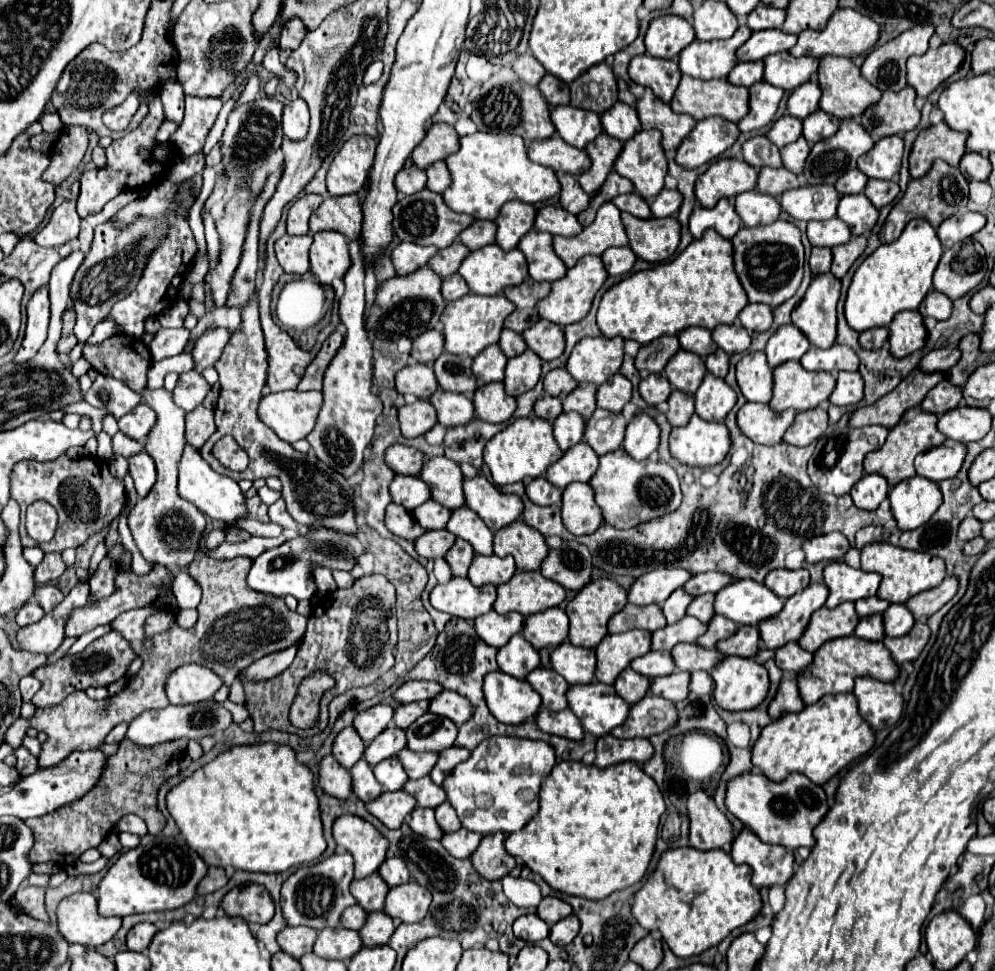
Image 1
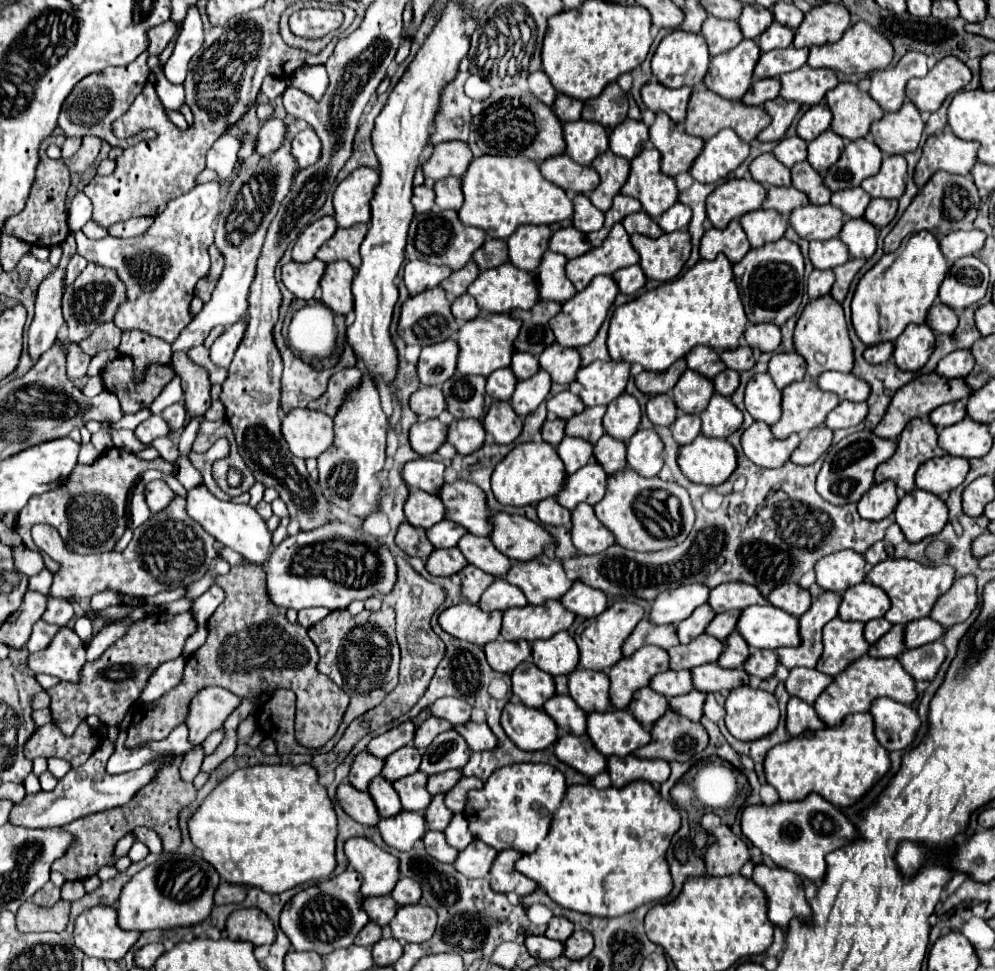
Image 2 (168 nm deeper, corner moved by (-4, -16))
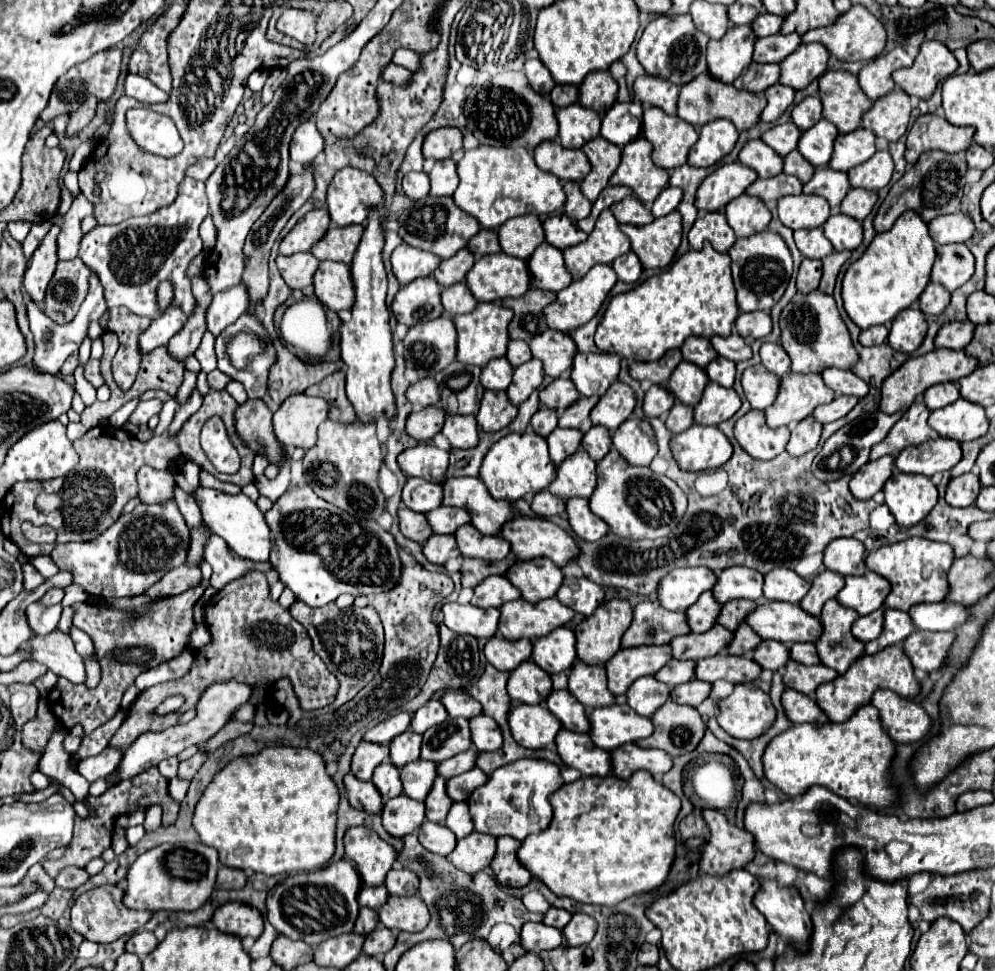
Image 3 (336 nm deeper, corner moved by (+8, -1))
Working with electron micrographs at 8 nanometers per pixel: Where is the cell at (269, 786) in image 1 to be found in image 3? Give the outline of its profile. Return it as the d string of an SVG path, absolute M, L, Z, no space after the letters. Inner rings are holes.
M268 747L258 755L238 757L228 763L200 797L192 823L200 841L218 851L222 865L264 875L290 875L296 871L316 871L330 861L336 849L338 803L338 787L326 773L320 753L296 747Z

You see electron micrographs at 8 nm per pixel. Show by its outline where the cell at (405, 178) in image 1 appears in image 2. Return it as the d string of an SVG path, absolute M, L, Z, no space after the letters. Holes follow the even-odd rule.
M416 186L414 188L414 196L412 196L412 204L416 208L418 214L422 212L428 212L432 206L434 206L434 190L428 188L428 186Z

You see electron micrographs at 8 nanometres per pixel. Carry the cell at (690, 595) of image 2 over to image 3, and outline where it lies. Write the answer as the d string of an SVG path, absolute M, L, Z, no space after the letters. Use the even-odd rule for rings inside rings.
M684 567L684 569L674 569L672 573L668 573L668 577L664 577L660 581L658 587L658 599L662 603L662 607L670 609L670 611L686 611L688 605L694 605L700 597L700 593L710 591L712 585L716 585L716 573L708 567Z

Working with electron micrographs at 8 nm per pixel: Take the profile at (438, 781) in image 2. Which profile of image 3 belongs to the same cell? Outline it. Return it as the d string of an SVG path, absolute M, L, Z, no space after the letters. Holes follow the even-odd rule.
M472 747L472 749L464 751L464 753L460 753L460 755L452 757L452 759L448 759L448 761L440 763L438 773L440 773L442 777L446 777L446 779L456 777L456 775L460 775L460 773L466 773L468 769L474 769L474 767L476 767L476 757L478 757L478 749Z

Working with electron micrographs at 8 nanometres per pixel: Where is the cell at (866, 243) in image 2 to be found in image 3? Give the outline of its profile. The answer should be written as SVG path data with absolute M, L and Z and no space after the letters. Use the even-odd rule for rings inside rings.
M842 213L832 215L822 229L826 239L834 245L836 251L844 251L844 249L852 251L862 243L862 223Z

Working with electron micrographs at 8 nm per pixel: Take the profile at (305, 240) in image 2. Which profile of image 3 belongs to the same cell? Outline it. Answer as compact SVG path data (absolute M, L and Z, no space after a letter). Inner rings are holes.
M314 209L304 215L294 229L282 239L280 255L294 255L300 251L310 251L310 247L324 237L324 231L330 229L330 217L326 209Z

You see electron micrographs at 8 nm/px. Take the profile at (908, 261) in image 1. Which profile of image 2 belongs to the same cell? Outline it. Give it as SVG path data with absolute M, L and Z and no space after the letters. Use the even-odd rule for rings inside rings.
M922 230L904 238L902 246L892 254L884 254L856 286L852 298L852 326L858 338L866 346L894 342L908 324L924 324L946 272L948 262L940 252L938 240L930 232Z

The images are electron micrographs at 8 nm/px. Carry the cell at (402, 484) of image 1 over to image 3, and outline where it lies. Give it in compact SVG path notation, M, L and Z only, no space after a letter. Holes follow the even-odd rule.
M418 477L408 479L402 491L402 503L418 513L428 513L440 507L442 497L444 497L444 491L440 483L430 483Z

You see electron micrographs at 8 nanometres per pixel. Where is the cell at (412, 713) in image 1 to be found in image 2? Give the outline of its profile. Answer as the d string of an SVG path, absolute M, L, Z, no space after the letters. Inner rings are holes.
M430 716L428 720L424 720L424 722L416 728L416 736L414 736L412 744L414 744L414 748L418 748L418 750L422 752L440 732L450 730L450 728L452 728L450 722L446 722L446 720L442 720L442 718Z

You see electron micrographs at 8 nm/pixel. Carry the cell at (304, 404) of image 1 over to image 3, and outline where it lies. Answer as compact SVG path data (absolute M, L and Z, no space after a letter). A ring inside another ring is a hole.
M292 395L274 413L274 433L286 447L310 449L316 445L318 425L328 419L328 409L330 401L322 397Z

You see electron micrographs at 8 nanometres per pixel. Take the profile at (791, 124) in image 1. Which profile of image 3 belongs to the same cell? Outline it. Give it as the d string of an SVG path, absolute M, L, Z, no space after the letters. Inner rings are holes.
M790 121L790 123L784 123L784 125L776 125L772 127L770 131L766 131L762 135L762 141L766 145L770 145L778 155L786 157L792 149L796 149L798 145L798 139L800 139L800 129Z

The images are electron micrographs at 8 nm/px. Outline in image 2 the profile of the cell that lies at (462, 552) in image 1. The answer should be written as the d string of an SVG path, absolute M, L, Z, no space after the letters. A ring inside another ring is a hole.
M468 564L458 572L460 580L462 580L462 594L468 602L476 604L480 600L480 594L488 588L488 584L494 580L494 576L478 570L476 566Z

